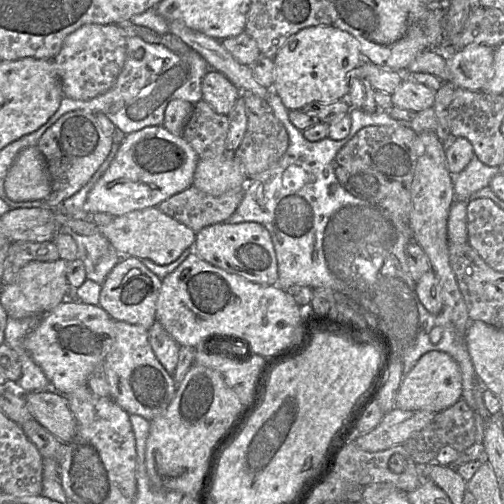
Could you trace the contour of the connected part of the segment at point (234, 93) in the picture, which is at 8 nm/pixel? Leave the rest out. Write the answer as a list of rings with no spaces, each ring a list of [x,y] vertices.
[[[211,69],[202,79],[202,94],[202,99],[222,115],[228,115],[241,96],[240,90],[224,74]]]

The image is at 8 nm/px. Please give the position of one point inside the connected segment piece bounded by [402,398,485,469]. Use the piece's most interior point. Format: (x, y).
(455, 426)

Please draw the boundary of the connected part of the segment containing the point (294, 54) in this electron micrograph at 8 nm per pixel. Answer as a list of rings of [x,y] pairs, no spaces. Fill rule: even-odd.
[[[318,25],[290,36],[273,59],[273,90],[288,110],[300,110],[311,102],[333,103],[347,98],[350,72],[361,64],[362,54],[358,40],[350,33],[333,25]]]

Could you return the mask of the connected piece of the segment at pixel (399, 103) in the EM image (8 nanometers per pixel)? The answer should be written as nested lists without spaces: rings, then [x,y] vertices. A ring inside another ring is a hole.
[[[403,79],[391,98],[393,106],[419,112],[434,108],[435,92],[424,84]]]

